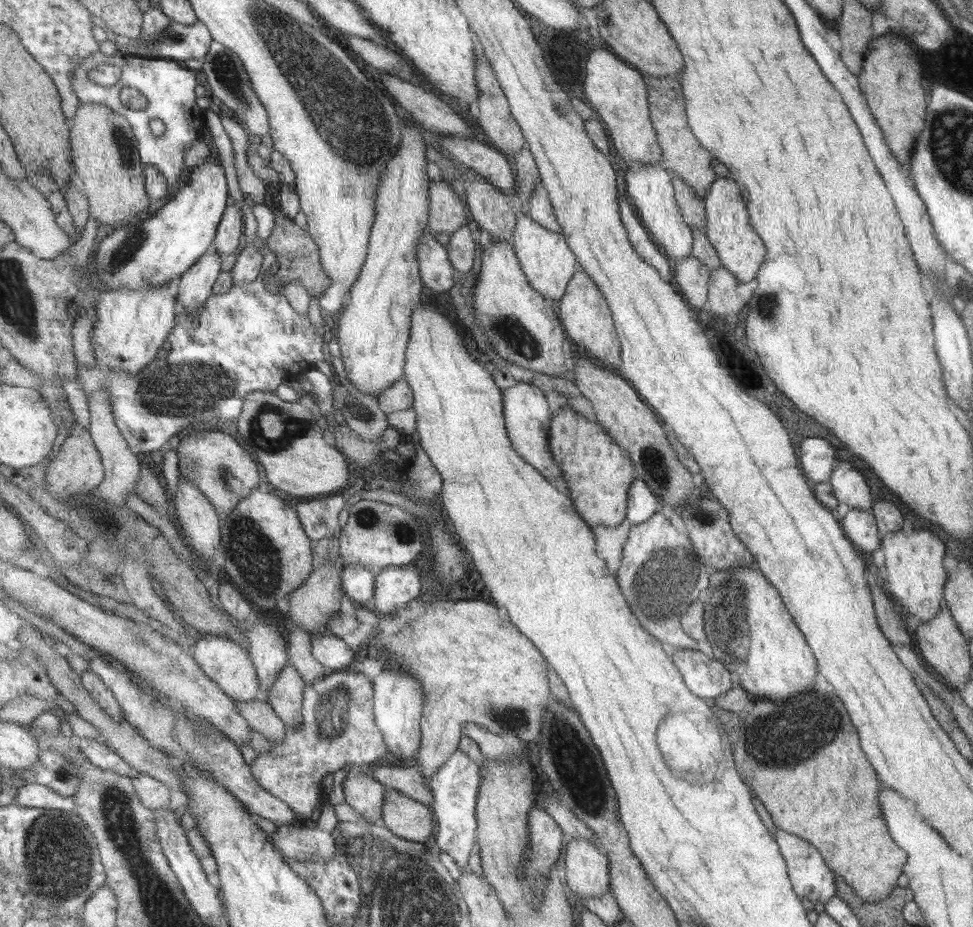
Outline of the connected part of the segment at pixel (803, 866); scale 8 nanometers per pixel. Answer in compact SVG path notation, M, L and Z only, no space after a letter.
M777 828L775 838L781 842L781 854L787 862L787 874L797 896L807 898L811 904L819 902L823 906L837 896L835 874L823 864L825 860L811 844L799 840L797 836L785 834L781 828Z

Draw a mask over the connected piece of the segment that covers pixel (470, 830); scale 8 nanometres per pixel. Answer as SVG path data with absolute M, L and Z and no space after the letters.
M461 748L451 756L451 760L439 768L437 776L431 782L435 802L433 810L439 820L439 834L433 846L439 852L449 854L459 870L467 868L471 854L477 850L477 830L479 830L479 820L477 820L477 800L479 800L479 790L481 790L481 780L483 780L483 766L477 766Z

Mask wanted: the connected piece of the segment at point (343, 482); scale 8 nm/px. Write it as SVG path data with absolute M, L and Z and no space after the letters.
M253 392L245 400L239 422L239 434L265 466L267 480L297 500L335 496L349 484L349 456L325 436L325 430L315 420L315 414L297 402L285 402L273 392Z

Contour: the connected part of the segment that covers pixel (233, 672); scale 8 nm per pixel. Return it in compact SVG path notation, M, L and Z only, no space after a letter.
M203 636L203 640L199 640L195 648L195 660L231 698L237 698L241 702L253 702L261 696L261 678L257 674L257 666L251 654L235 642L215 636Z

